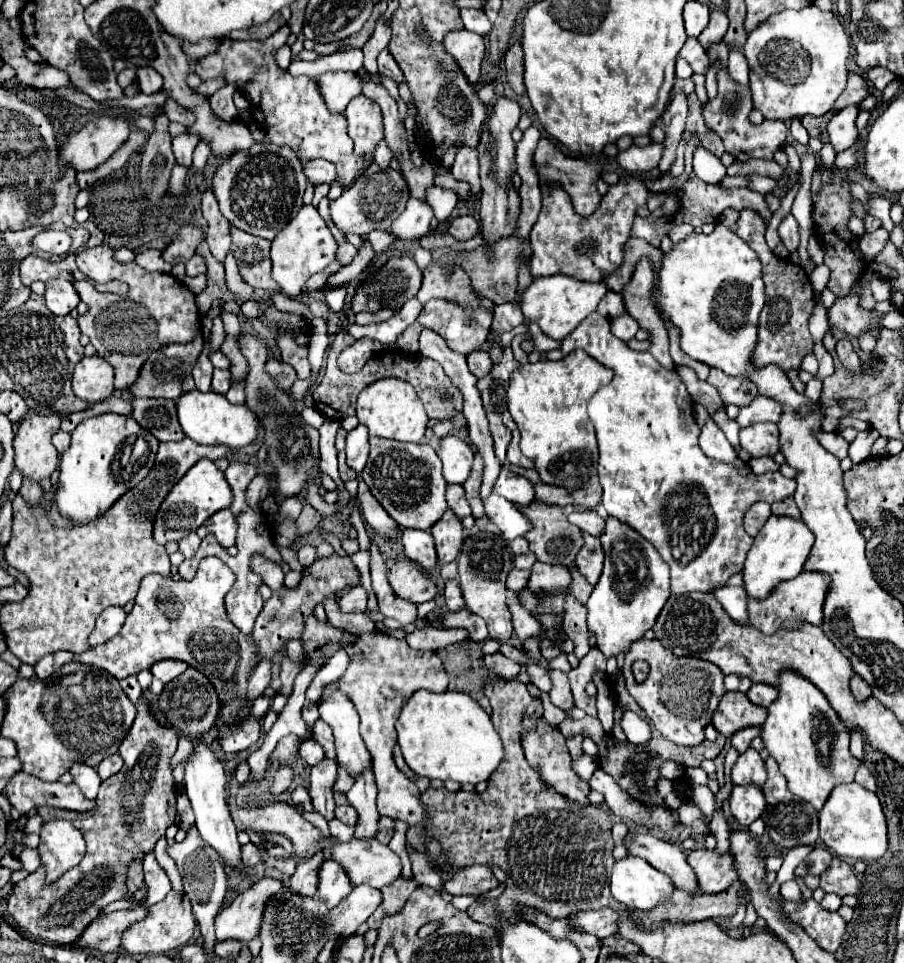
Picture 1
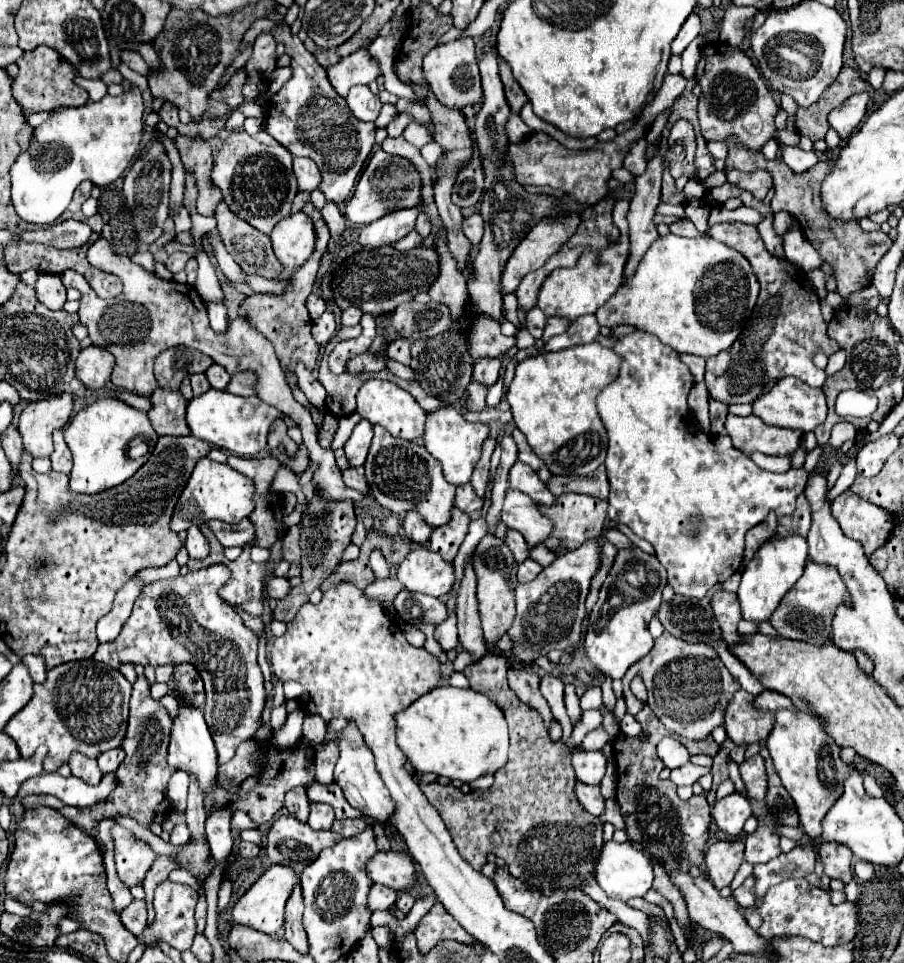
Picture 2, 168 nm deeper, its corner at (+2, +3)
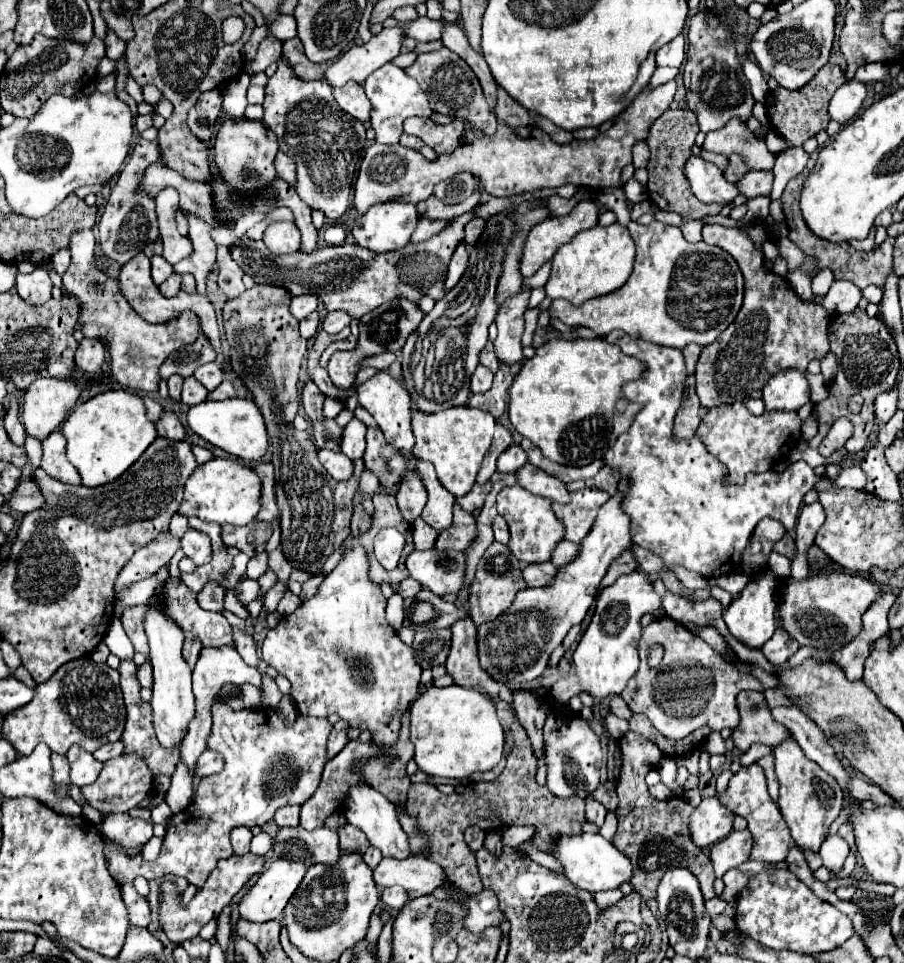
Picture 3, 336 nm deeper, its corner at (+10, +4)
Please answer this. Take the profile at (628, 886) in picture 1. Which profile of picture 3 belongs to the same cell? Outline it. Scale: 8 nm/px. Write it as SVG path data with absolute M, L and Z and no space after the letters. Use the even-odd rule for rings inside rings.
M580 833L580 835L570 835L570 837L556 837L550 855L560 861L564 875L570 883L574 883L578 889L584 889L590 893L618 889L620 883L630 881L630 877L632 877L630 859L626 855L622 855L600 833Z

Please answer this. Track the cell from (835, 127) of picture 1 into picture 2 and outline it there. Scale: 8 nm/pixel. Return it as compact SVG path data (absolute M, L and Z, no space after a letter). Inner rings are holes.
M866 92L854 94L844 104L840 104L840 108L834 108L828 114L828 124L838 132L842 140L846 140L858 128L858 124L866 114L866 104L868 104Z

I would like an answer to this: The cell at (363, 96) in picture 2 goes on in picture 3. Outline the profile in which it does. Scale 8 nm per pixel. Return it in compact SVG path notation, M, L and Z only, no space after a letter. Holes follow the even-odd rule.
M350 81L344 87L336 87L334 89L334 99L338 101L340 109L346 111L348 115L352 115L358 121L368 121L370 119L370 111L372 105L368 101L368 97L364 95L364 87Z

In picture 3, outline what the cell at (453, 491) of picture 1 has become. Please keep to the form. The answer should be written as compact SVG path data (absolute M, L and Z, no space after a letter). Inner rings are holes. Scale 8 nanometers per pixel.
M488 481L488 483L484 483L484 485L474 485L468 495L464 495L464 497L460 497L460 499L456 499L456 501L462 505L464 511L474 513L476 509L480 509L480 507L484 505L484 499L486 499L486 495L488 495L490 489L492 489L492 481Z

